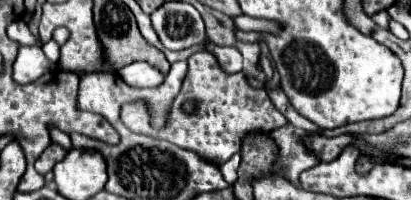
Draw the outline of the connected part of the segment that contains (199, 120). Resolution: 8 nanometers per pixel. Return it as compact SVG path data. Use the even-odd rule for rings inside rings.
M198 51L188 59L188 73L182 83L180 93L176 95L172 109L170 109L170 119L168 127L162 131L156 131L148 125L148 109L142 103L126 103L122 111L122 123L142 135L166 139L182 149L198 153L204 161L210 161L214 165L226 163L234 153L238 153L242 139L250 133L270 133L278 127L288 125L286 117L274 109L274 103L270 101L266 89L254 89L244 73L228 75L218 67L216 57L210 51ZM186 101L194 101L196 109L188 113L184 109Z

